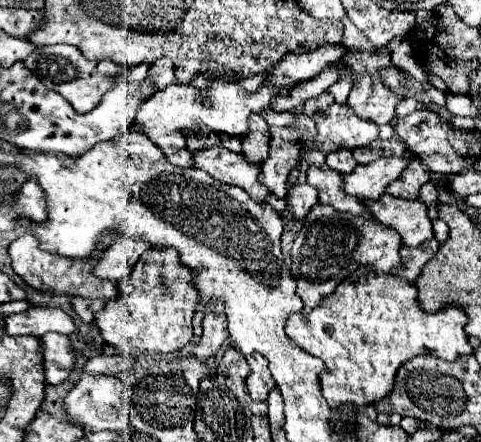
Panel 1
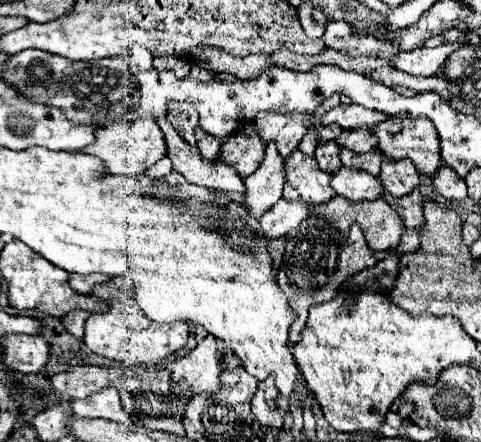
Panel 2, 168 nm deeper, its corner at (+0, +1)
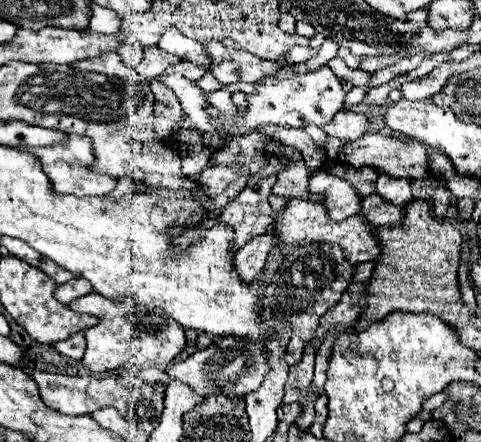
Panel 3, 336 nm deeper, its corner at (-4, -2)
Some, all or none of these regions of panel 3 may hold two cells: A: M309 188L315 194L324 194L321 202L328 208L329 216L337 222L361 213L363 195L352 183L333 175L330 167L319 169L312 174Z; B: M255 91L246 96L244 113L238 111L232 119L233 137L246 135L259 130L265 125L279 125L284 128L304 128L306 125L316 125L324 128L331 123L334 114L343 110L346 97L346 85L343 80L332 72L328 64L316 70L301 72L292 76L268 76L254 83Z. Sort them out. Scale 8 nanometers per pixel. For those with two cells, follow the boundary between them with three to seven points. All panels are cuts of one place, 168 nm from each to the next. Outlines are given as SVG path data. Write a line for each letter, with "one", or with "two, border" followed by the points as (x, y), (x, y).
A: one
B: one

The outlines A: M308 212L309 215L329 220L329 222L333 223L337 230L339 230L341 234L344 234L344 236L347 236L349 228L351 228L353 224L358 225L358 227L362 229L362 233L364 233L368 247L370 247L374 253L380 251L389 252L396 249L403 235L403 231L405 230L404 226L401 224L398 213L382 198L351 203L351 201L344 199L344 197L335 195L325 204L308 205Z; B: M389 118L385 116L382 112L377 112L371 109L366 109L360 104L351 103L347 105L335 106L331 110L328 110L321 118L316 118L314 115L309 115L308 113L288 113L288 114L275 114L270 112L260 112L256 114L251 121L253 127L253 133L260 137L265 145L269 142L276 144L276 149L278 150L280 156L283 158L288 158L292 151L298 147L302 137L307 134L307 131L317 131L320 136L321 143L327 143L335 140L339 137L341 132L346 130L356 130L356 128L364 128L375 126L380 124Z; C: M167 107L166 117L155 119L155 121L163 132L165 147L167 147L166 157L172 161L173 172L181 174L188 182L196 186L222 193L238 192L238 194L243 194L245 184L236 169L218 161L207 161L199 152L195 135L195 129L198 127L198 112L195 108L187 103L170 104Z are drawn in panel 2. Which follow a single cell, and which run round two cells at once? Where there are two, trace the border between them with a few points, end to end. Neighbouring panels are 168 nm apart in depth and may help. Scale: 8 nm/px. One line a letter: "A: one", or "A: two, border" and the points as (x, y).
A: one
B: two, border (319, 118), (321, 123), (337, 124), (343, 130)
C: two, border (164, 118), (170, 122), (171, 126), (181, 137), (190, 144), (196, 145)

